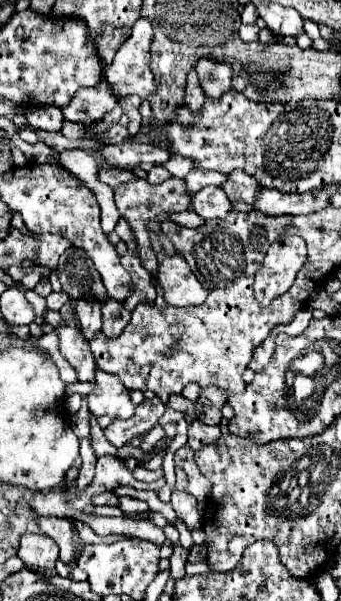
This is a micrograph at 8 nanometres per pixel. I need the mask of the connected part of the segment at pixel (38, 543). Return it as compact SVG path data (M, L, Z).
M25 533L17 555L29 569L53 569L59 559L59 547L47 535Z

